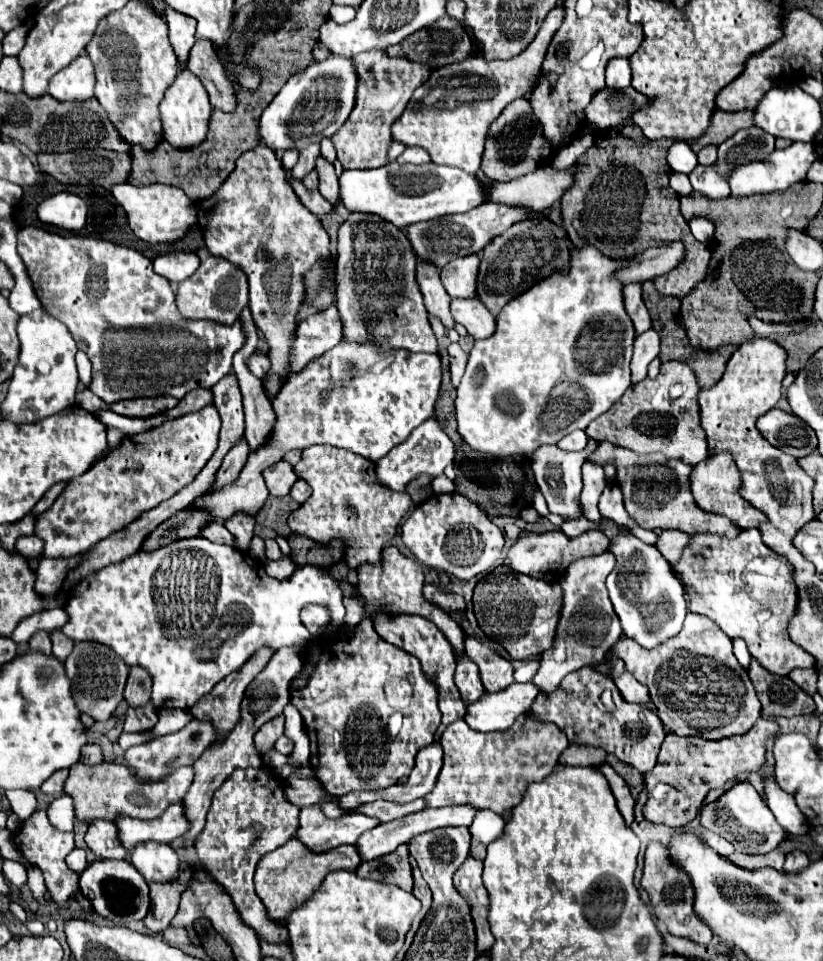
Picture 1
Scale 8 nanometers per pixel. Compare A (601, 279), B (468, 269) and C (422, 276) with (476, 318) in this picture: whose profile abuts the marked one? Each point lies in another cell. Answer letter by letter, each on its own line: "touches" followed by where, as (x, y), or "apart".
A: touches (491, 334)
B: touches (464, 298)
C: touches (451, 312)

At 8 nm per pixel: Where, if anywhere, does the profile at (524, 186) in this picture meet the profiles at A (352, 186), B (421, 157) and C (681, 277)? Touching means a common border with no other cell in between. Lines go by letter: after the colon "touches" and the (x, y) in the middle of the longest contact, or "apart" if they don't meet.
A: touches (484, 185)
B: apart
C: touches (571, 184)

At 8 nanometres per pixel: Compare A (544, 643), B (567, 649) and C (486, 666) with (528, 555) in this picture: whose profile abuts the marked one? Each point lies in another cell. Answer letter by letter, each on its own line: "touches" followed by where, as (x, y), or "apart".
A: touches (529, 575)
B: touches (578, 559)
C: apart

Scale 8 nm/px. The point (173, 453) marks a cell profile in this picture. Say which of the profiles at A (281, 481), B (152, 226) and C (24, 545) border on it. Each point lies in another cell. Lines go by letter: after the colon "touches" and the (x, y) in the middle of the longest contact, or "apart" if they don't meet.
A: apart
B: apart
C: touches (42, 542)

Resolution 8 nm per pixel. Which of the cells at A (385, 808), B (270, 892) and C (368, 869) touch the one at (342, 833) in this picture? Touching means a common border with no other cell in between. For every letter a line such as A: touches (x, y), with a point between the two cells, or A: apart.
A: touches (368, 815)
B: touches (322, 851)
C: apart

